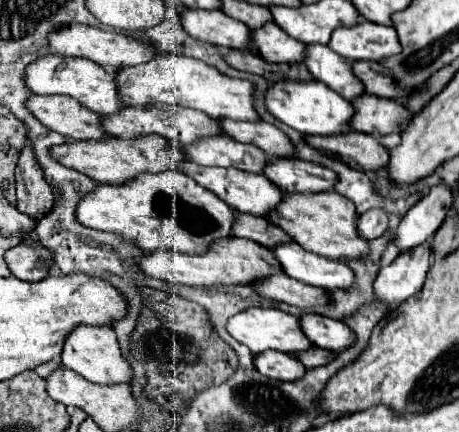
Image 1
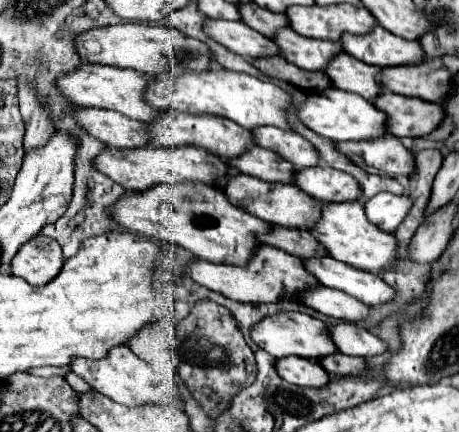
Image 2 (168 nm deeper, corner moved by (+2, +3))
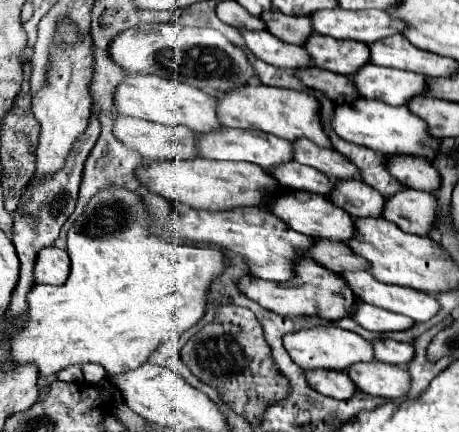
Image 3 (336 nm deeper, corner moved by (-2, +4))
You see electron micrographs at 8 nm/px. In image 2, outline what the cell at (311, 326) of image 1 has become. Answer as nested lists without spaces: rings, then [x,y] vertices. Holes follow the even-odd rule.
[[[338,323],[328,327],[334,345],[338,345],[340,353],[356,355],[356,357],[374,357],[386,351],[384,341],[380,341],[368,329],[356,323]]]

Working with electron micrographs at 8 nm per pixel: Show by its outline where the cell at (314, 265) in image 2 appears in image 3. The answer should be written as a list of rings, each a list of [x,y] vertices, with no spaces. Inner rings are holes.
[[[344,272],[342,276],[352,292],[366,304],[410,316],[416,322],[426,322],[440,312],[440,304],[432,294],[378,282],[370,272]]]

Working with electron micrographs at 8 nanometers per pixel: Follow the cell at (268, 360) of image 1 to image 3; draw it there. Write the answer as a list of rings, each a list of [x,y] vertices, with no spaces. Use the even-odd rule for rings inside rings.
[[[308,370],[306,372],[308,384],[322,392],[324,396],[336,398],[336,400],[350,400],[358,388],[356,384],[348,378],[346,372],[328,372],[328,370]]]

